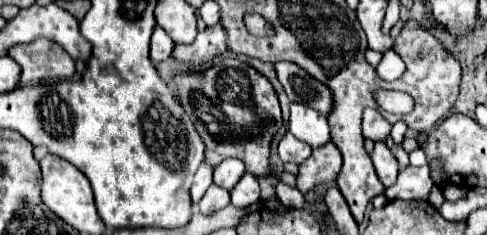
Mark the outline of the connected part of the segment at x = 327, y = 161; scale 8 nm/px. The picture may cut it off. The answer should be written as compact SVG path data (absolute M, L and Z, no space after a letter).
M333 143L315 147L311 157L299 165L297 189L307 195L319 183L329 183L337 179L341 171L341 153Z

